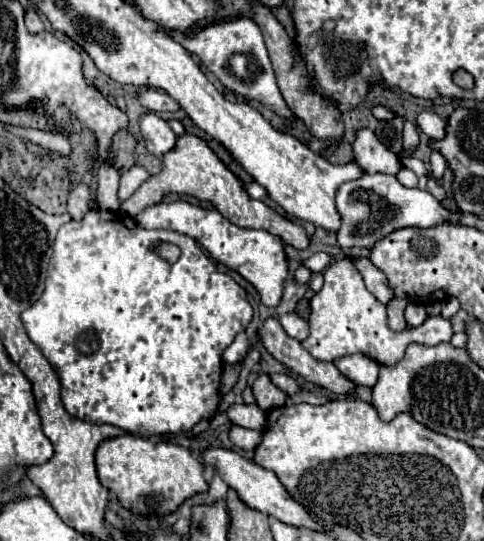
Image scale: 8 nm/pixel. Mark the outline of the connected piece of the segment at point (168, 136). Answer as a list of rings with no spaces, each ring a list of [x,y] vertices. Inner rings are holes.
[[[155,112],[141,114],[139,126],[141,126],[141,134],[143,134],[145,144],[151,154],[163,156],[165,152],[169,152],[169,148],[173,148],[177,136],[169,128],[169,124],[163,118],[159,118]]]

